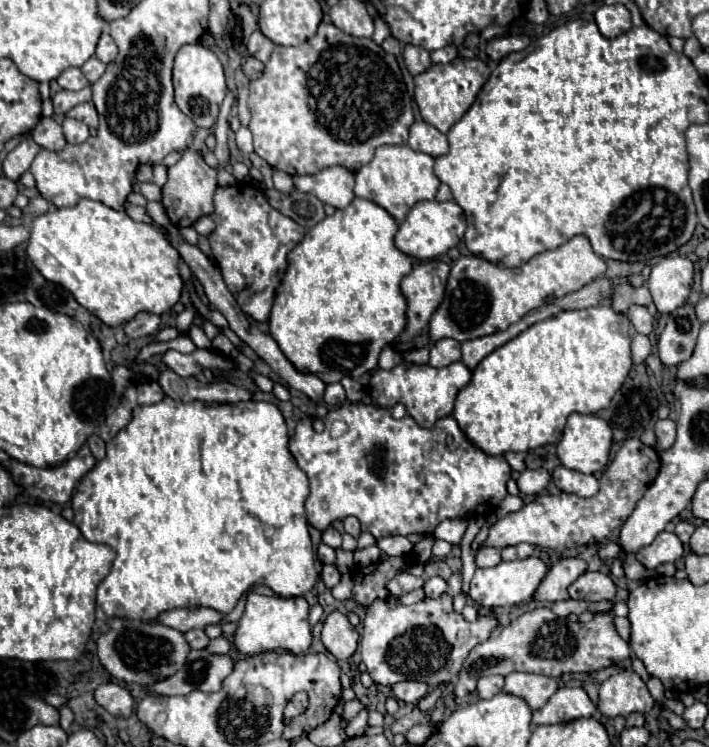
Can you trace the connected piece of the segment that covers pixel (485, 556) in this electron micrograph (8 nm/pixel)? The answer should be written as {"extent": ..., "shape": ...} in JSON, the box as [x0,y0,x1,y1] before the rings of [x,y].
{"extent":[476,547,500,567],"shape":[[[480,547],[476,553],[476,565],[478,567],[496,567],[500,563],[500,551],[494,547]]]}

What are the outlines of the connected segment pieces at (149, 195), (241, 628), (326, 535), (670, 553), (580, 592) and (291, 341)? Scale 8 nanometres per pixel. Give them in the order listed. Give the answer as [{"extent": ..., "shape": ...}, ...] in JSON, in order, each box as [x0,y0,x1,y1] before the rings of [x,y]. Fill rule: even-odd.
[{"extent":[140,183,162,201],"shape":[[[142,183],[142,185],[140,185],[140,191],[142,191],[142,195],[144,195],[148,201],[160,201],[160,199],[162,199],[160,187],[156,187],[154,183]]]},{"extent":[234,591,312,655],"shape":[[[250,591],[246,597],[246,609],[238,621],[234,633],[234,645],[242,655],[258,655],[266,651],[284,649],[294,655],[302,655],[310,649],[312,633],[308,623],[308,603],[304,597],[266,597]]]},{"extent":[322,527,342,549],"shape":[[[330,527],[330,529],[326,529],[326,531],[322,533],[322,543],[326,543],[326,545],[332,547],[332,549],[338,549],[338,547],[342,545],[342,535],[340,535],[334,527]]]},{"extent":[636,531,684,571],"shape":[[[662,531],[650,545],[642,547],[636,557],[638,561],[654,571],[658,565],[662,563],[668,563],[668,561],[678,561],[682,557],[684,549],[682,549],[682,543],[680,539],[674,535],[674,533],[668,533],[668,531]]]},{"extent":[568,573,616,601],"shape":[[[584,573],[568,587],[570,599],[584,599],[592,601],[610,601],[616,595],[616,585],[610,575],[606,573]]]},{"extent":[268,199,412,383],"shape":[[[354,199],[346,209],[322,219],[290,251],[288,269],[276,289],[268,327],[286,359],[302,373],[318,375],[324,383],[336,383],[342,377],[358,379],[378,365],[380,351],[394,341],[406,327],[406,299],[400,293],[400,281],[410,273],[412,261],[396,249],[394,217],[366,199]]]}]

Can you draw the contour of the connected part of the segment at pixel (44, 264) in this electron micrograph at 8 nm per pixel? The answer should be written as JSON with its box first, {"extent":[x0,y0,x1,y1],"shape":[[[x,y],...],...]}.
{"extent":[26,199,184,327],"shape":[[[80,199],[80,203],[74,207],[50,209],[48,213],[38,215],[32,223],[26,253],[44,279],[68,289],[84,309],[110,327],[118,327],[134,319],[134,315],[140,311],[150,311],[156,315],[170,311],[180,299],[184,287],[178,273],[180,255],[174,251],[162,231],[146,223],[136,223],[124,211],[110,209],[92,199]]]}

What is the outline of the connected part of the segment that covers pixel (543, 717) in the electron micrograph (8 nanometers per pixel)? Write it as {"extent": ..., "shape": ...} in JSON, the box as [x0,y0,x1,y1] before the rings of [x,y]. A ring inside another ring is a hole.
{"extent":[532,687,596,725],"shape":[[[560,687],[542,709],[532,713],[532,725],[564,723],[580,717],[592,717],[594,713],[596,705],[582,687]]]}

